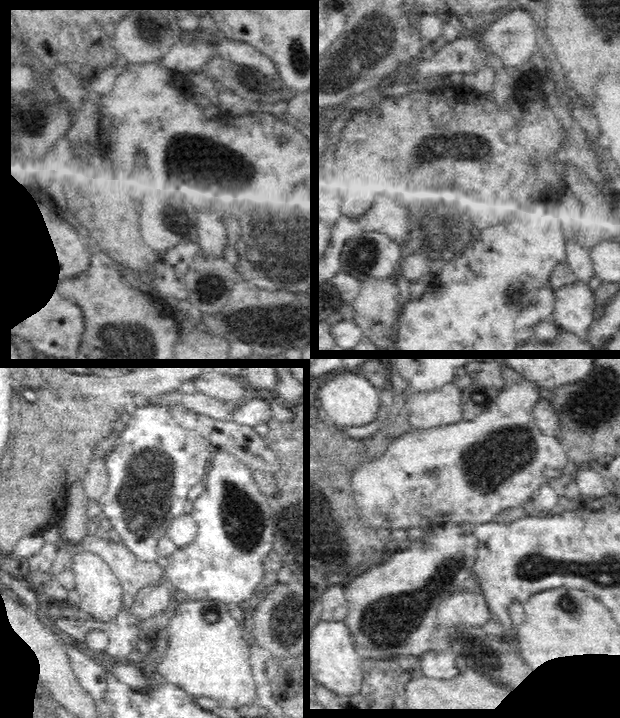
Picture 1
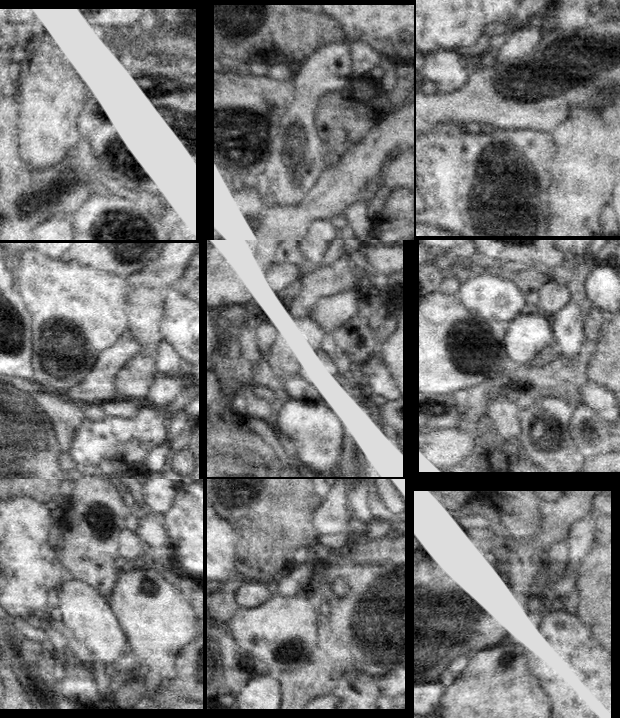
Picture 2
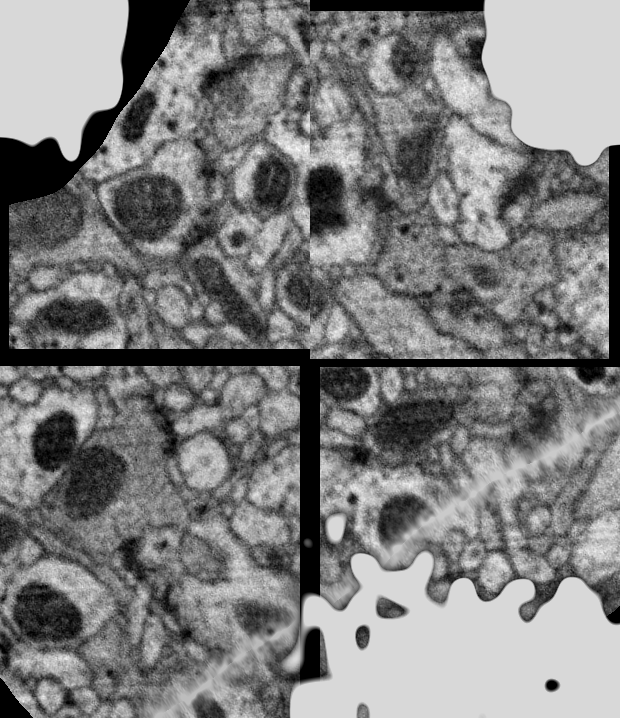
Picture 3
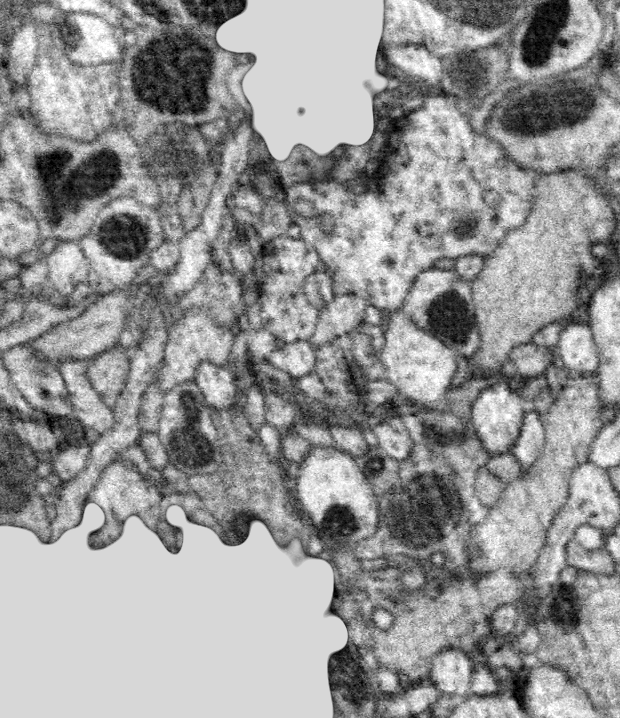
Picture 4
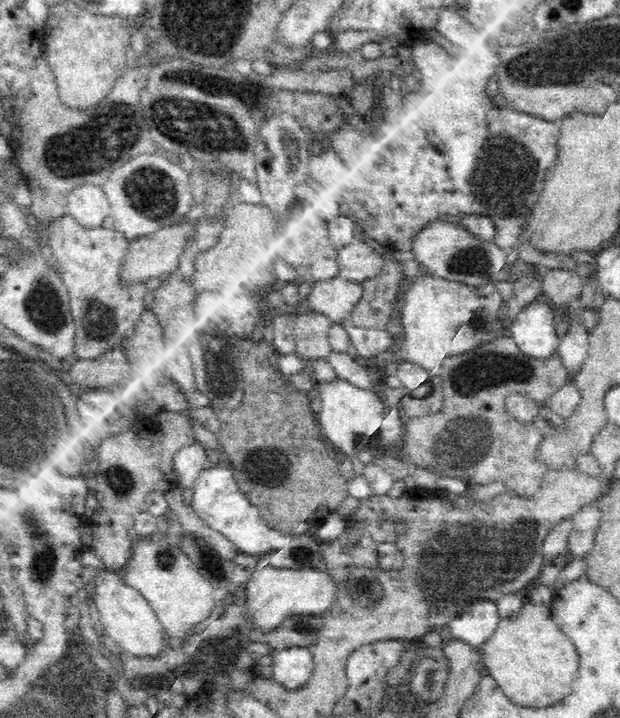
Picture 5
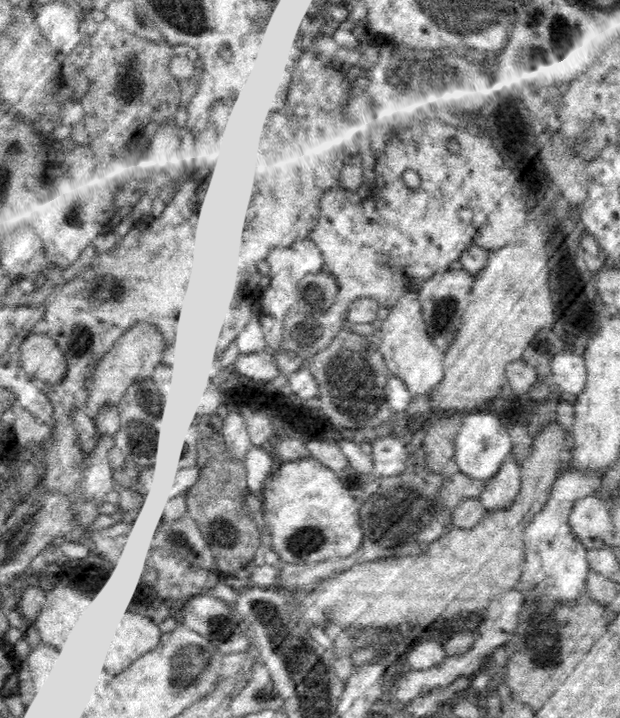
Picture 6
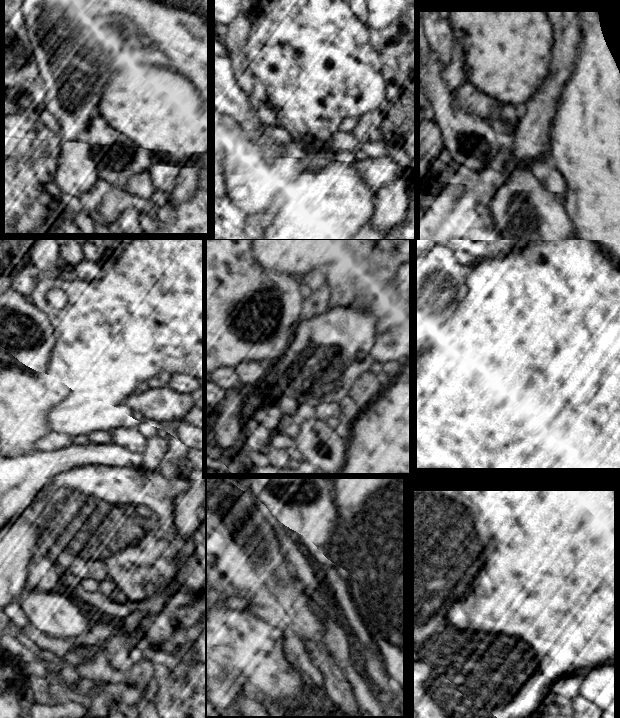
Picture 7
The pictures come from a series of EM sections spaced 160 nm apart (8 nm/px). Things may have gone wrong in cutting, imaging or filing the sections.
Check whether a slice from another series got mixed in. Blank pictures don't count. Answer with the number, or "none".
7

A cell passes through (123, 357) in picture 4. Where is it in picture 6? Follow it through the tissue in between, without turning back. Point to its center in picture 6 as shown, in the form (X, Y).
(42, 356)

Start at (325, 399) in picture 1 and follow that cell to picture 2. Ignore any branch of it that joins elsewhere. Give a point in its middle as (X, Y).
(318, 435)

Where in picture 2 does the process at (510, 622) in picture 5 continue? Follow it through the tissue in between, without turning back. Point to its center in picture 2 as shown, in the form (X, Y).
(501, 710)

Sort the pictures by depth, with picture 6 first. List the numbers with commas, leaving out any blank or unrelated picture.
6, 4, 5, 2, 3, 1

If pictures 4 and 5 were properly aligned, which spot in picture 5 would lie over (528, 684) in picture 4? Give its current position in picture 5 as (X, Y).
(562, 617)

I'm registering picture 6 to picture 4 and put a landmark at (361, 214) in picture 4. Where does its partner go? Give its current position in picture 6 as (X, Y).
(356, 220)

